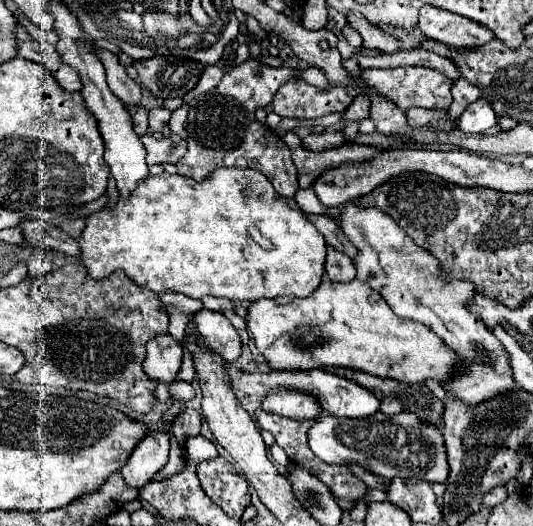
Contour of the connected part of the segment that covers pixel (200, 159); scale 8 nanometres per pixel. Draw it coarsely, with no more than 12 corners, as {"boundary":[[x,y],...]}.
{"boundary":[[251,58],[179,106],[177,174],[253,168],[277,194],[299,184],[291,150],[255,118],[301,68]]}

